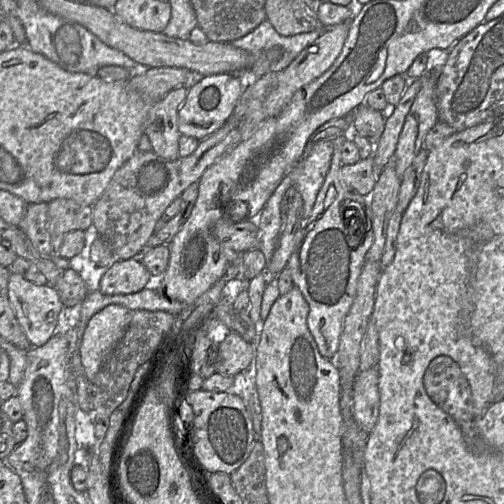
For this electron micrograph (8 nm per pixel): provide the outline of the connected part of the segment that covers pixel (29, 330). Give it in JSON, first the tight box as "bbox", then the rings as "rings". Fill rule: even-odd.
{"bbox":[8,273,69,347],"rings":[[[10,273],[8,299],[31,347],[44,345],[69,317],[69,311],[63,306],[60,296],[53,286],[48,283],[36,285],[17,273]]]}

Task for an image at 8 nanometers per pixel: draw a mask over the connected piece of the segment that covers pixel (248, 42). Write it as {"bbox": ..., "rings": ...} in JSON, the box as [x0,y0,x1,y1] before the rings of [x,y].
{"bbox":[230,19,326,85],"rings":[[[265,19],[260,25],[245,36],[230,42],[234,47],[246,50],[254,56],[254,64],[249,70],[235,73],[240,75],[245,85],[246,82],[249,82],[252,78],[262,76],[268,72],[279,73],[286,69],[303,49],[319,38],[325,29],[326,27],[318,24],[311,32],[300,33],[293,36],[282,36],[275,30],[273,25]]]}

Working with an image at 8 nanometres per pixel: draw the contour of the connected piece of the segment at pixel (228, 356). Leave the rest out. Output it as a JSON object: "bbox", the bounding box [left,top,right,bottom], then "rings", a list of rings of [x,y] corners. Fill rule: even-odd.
{"bbox":[210,332,255,376],"rings":[[[230,332],[218,345],[219,359],[210,366],[217,367],[223,376],[235,376],[246,369],[255,358],[255,345],[238,333]]]}

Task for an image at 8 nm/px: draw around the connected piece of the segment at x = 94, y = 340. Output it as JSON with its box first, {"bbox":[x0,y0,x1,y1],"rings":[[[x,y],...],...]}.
{"bbox":[80,304,130,382],"rings":[[[110,304],[89,320],[80,344],[86,378],[91,382],[123,337],[130,322],[130,310]]]}

